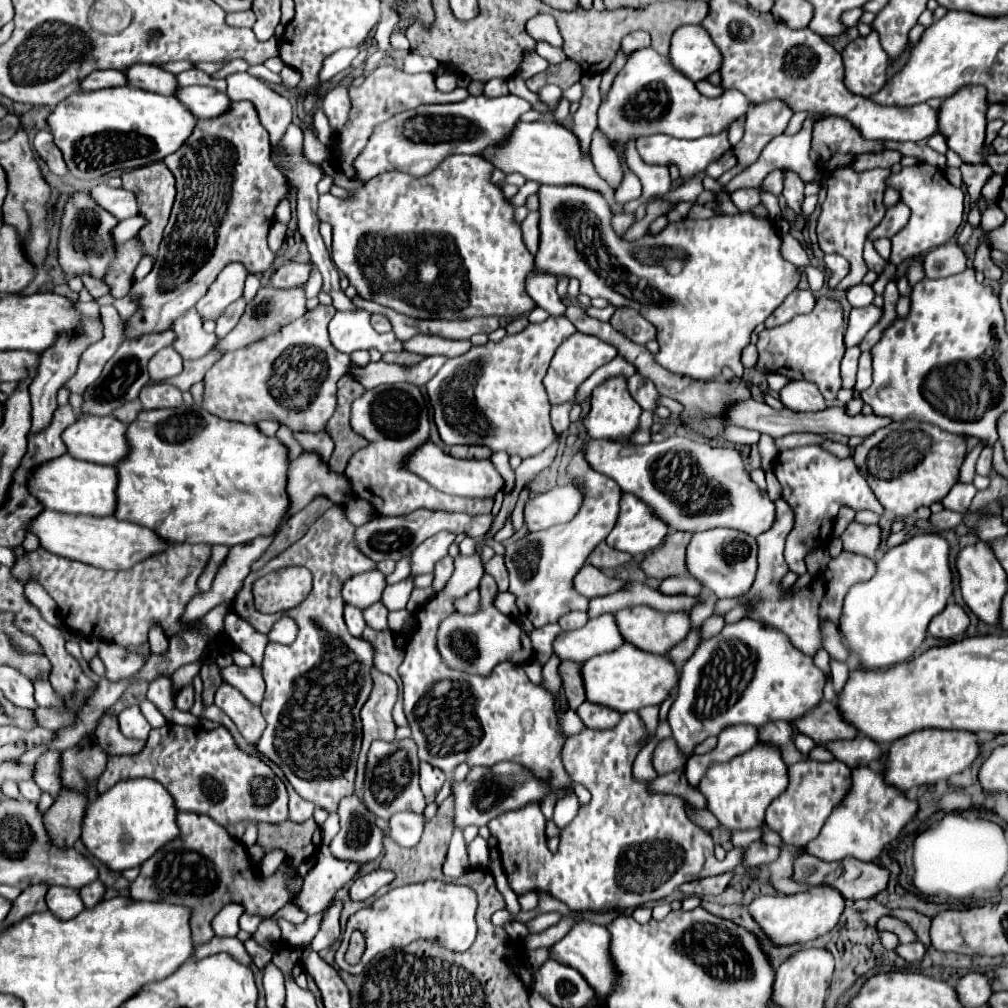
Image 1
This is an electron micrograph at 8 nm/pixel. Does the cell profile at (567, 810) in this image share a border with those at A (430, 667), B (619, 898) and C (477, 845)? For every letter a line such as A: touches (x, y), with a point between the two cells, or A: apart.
A: touches (555, 807)
B: touches (572, 820)
C: apart

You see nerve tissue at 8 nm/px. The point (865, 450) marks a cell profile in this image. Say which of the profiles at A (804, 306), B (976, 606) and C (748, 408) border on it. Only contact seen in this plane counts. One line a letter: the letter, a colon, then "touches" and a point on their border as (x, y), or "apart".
A: apart
B: apart
C: touches (878, 429)

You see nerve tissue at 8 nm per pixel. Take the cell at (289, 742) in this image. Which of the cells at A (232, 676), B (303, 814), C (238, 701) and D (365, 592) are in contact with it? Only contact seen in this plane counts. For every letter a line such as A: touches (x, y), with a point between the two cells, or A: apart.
A: touches (265, 685)
B: touches (306, 799)
C: touches (265, 724)
D: touches (351, 577)

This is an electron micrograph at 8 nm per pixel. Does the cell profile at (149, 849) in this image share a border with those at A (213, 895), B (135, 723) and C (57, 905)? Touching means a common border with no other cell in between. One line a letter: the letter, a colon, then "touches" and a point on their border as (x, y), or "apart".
A: touches (168, 842)
B: apart
C: apart

